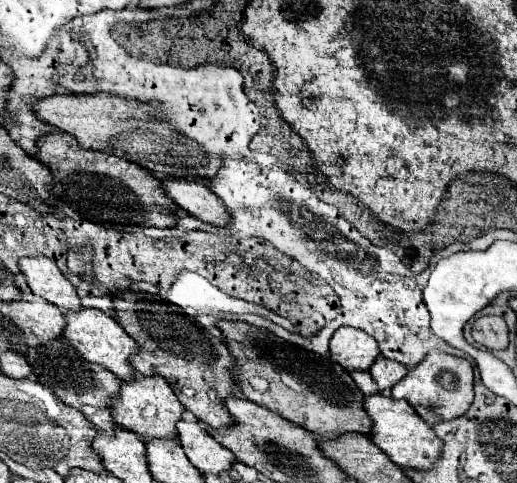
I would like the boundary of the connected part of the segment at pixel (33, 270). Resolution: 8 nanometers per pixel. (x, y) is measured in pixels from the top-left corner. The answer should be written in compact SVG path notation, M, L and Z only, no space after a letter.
M39 255L39 257L21 257L19 269L27 279L29 289L47 299L49 303L61 307L61 309L81 309L81 301L77 297L75 287L63 277L63 273L57 269L57 265Z

